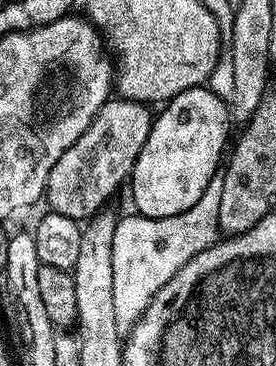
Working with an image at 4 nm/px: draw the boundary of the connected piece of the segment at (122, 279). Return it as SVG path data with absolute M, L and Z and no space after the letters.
M212 185L190 213L173 219L147 219L130 213L118 220L113 235L113 313L121 317L139 317L150 305L152 297L171 279L190 258L209 249L220 238L219 187Z

